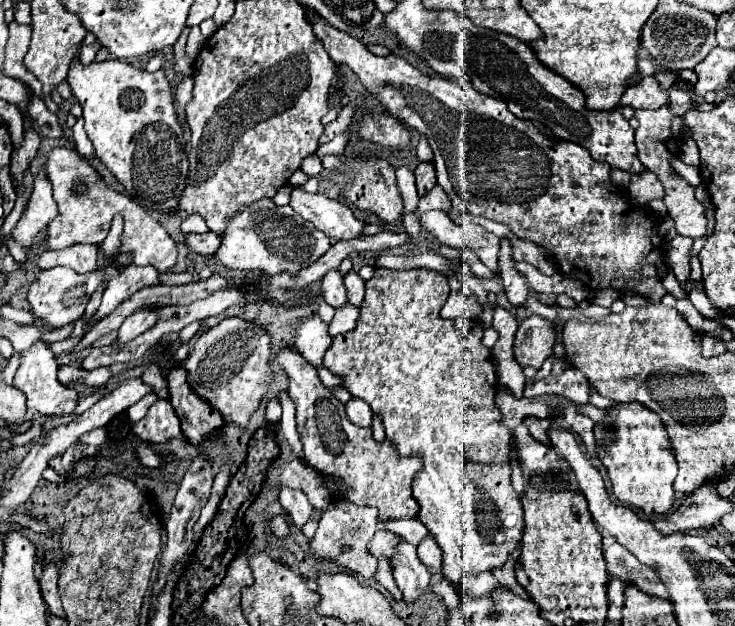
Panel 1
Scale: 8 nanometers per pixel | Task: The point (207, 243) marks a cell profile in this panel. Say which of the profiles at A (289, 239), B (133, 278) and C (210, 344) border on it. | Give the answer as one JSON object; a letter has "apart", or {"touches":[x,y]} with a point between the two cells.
{"A":{"touches":[220,246]},"B":"apart","C":"apart"}

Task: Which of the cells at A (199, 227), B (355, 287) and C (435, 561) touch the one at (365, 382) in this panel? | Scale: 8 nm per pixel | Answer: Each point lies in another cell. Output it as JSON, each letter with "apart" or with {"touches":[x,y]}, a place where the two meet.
{"A":"apart","B":{"touches":[364,294]},"C":{"touches":[439,548]}}

